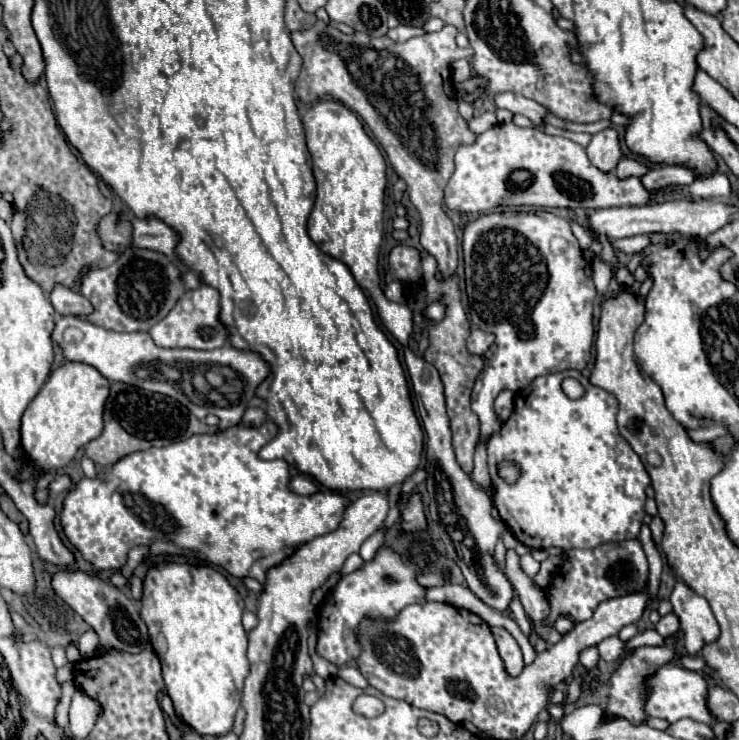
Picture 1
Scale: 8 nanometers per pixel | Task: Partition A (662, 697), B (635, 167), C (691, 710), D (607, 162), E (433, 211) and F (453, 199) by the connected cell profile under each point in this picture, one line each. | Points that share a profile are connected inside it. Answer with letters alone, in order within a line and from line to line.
A C
B
D
E
F

